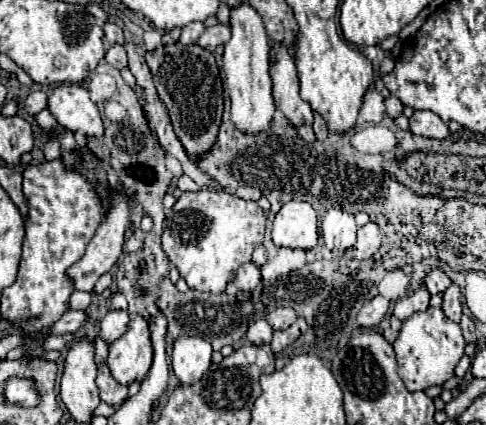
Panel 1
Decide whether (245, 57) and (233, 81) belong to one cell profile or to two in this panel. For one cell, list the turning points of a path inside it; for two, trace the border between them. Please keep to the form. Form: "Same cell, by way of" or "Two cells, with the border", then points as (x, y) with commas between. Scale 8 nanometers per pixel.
Same cell, by way of (241, 69)

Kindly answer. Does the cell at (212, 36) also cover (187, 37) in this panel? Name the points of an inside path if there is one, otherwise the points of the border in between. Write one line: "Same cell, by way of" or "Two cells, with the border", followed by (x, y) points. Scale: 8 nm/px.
Two cells, with the border (197, 44), (198, 39), (200, 38), (200, 35), (202, 35), (202, 33), (205, 31), (205, 28)

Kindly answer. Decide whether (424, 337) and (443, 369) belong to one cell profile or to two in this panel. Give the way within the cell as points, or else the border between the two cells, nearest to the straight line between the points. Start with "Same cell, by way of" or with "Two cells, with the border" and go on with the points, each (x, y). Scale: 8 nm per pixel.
Same cell, by way of (425, 356)

